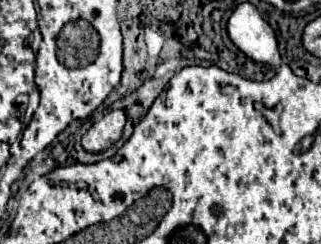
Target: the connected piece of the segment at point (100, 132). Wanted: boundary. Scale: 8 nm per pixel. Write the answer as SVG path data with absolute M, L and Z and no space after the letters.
M112 110L108 114L104 114L82 136L84 150L88 150L88 152L102 152L102 150L110 148L114 142L120 140L124 124L126 124L126 112L124 110Z

